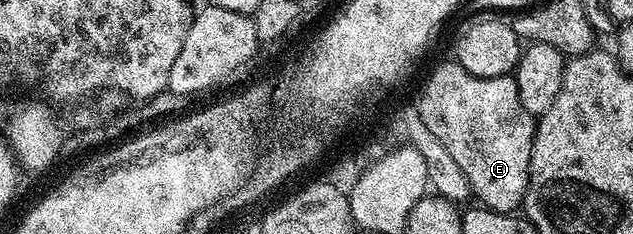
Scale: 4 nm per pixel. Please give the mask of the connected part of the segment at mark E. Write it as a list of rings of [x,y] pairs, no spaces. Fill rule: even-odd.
[[[439,64],[423,84],[417,111],[433,138],[461,166],[461,174],[469,178],[472,195],[482,207],[514,213],[522,205],[531,177],[531,137],[537,120],[521,106],[514,75],[477,78],[460,64]]]

